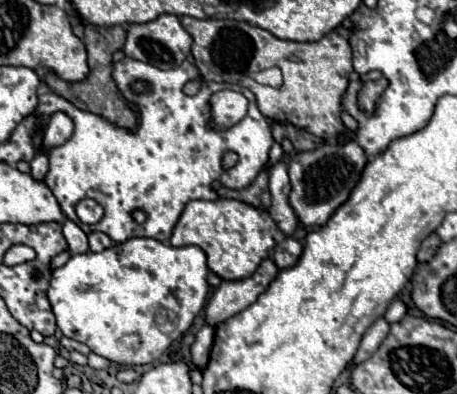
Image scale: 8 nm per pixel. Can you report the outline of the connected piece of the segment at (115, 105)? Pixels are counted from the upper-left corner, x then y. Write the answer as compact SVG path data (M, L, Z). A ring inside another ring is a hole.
M85 25L85 43L89 47L89 69L91 69L89 77L85 81L81 81L81 83L73 83L73 85L67 87L65 81L61 81L59 77L53 77L53 73L47 73L45 75L45 83L49 85L49 89L53 93L63 95L65 99L69 99L77 109L95 113L99 117L105 117L107 121L111 121L117 127L135 131L137 115L131 109L131 105L123 99L123 95L117 91L117 87L115 87L113 79L111 79L111 71L113 71L111 55L125 45L125 37L127 37L127 29L125 27L111 27L111 29L107 29L107 27Z

